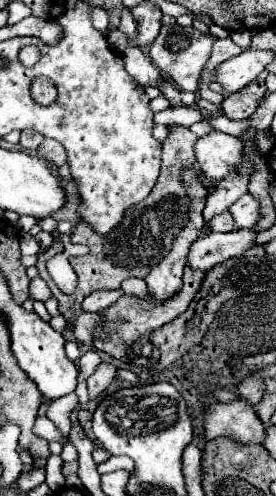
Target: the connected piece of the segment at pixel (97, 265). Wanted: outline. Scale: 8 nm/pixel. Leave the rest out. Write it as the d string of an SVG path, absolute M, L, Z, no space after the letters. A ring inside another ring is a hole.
M182 125L172 127L168 139L162 145L162 169L156 185L152 187L150 195L144 201L140 201L136 207L130 207L124 213L124 219L120 221L120 225L116 225L108 235L96 235L94 231L88 229L88 223L78 223L74 227L72 243L82 243L90 251L82 257L70 257L70 265L78 275L78 285L72 295L62 293L52 281L50 273L46 271L46 261L56 253L64 251L64 245L58 241L58 229L52 231L52 237L54 237L52 247L46 253L38 255L36 267L40 271L40 277L48 283L52 295L58 299L58 311L64 315L64 319L74 319L74 335L82 345L92 345L94 327L102 323L102 317L98 317L98 313L80 313L80 305L84 297L102 289L120 289L120 283L128 277L148 275L152 265L156 265L168 253L168 247L172 247L172 239L176 231L184 227L188 217L188 197L180 183L180 167L184 163L192 163L196 169L200 169L200 165L192 155L192 143L196 143L196 139L198 137L192 135L188 127L182 127Z

